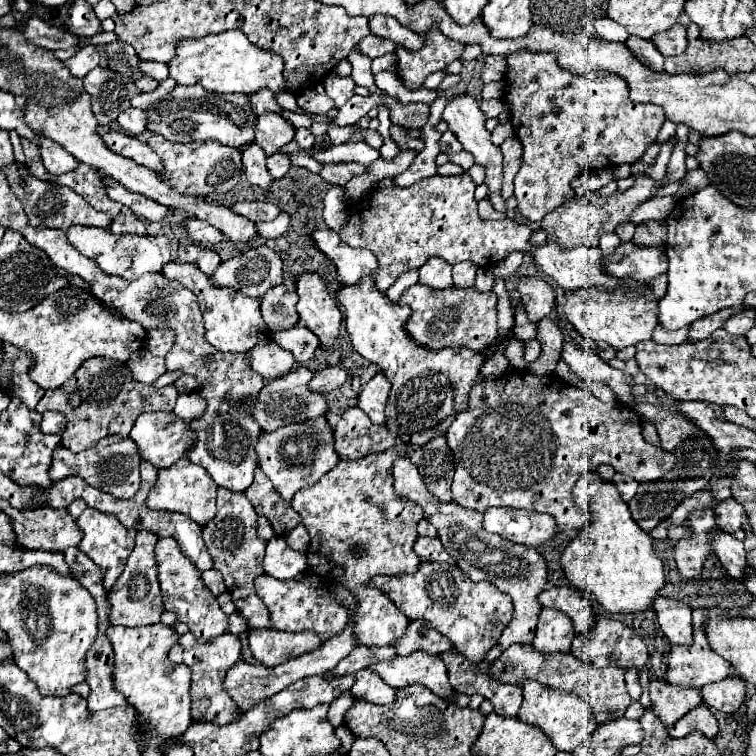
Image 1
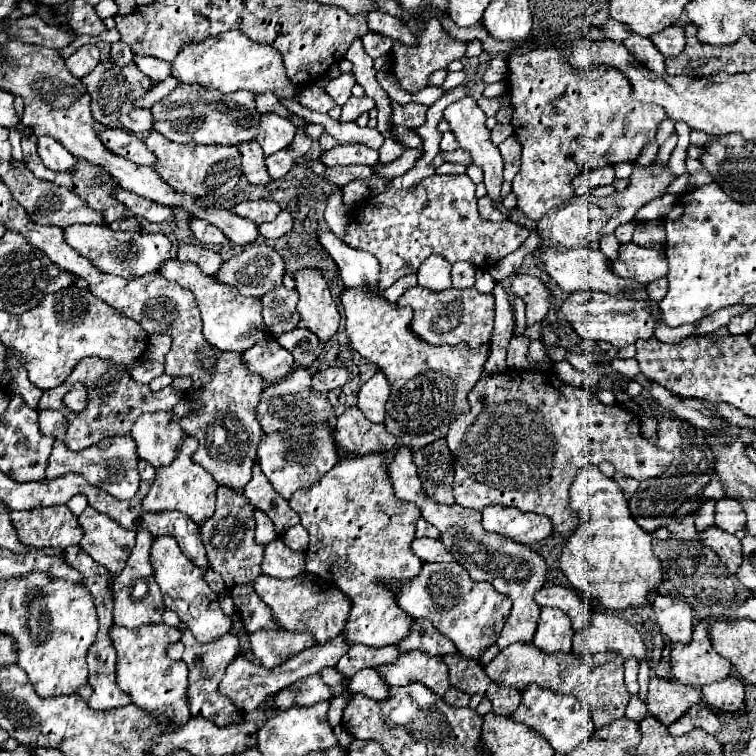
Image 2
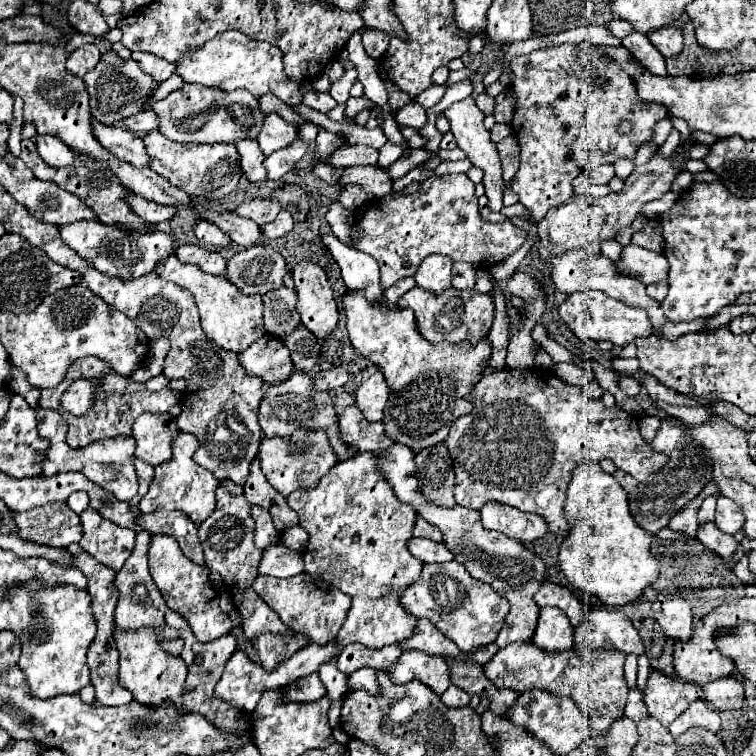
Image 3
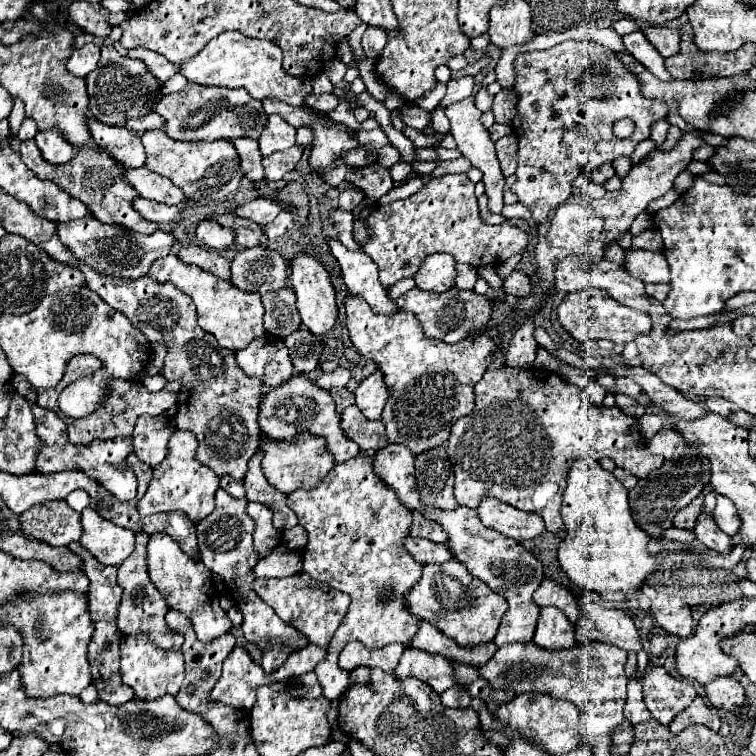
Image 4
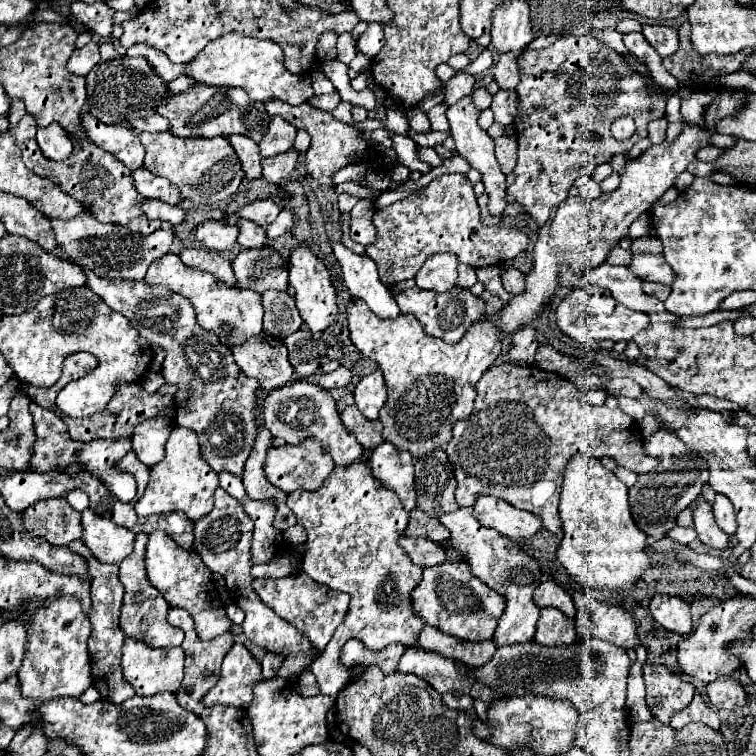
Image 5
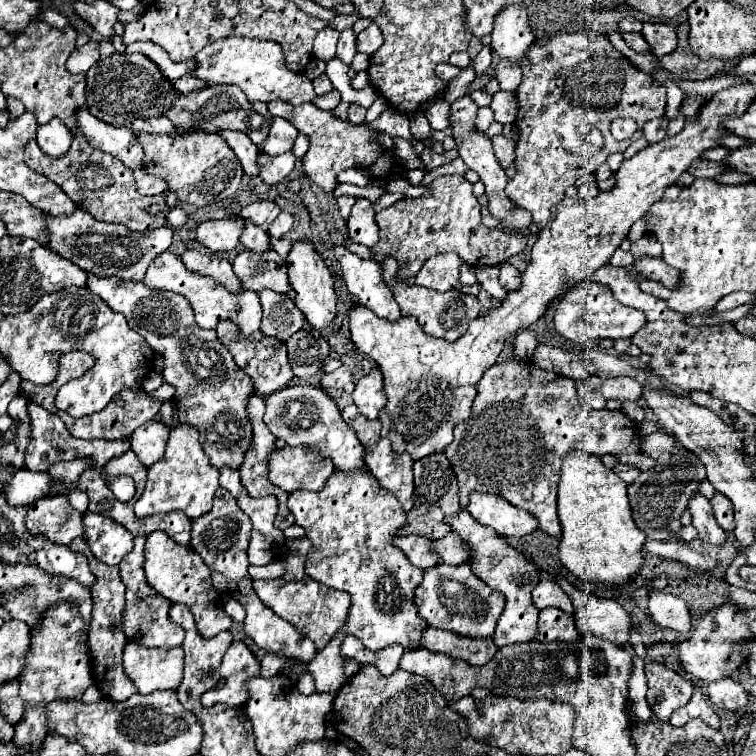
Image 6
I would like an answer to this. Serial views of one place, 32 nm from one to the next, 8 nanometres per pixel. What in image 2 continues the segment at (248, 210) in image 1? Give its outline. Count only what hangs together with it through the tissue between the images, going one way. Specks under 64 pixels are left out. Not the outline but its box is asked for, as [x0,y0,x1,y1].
[234,200,280,224]

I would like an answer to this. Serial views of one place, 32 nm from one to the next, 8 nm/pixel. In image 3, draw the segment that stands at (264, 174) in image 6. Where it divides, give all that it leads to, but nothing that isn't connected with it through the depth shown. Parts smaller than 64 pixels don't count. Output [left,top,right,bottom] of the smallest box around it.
[264,136,308,180]

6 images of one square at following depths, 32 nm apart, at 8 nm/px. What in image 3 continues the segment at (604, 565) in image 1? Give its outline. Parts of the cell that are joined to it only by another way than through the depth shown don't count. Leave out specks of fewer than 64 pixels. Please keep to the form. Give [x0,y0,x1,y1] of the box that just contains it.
[560,464,658,606]

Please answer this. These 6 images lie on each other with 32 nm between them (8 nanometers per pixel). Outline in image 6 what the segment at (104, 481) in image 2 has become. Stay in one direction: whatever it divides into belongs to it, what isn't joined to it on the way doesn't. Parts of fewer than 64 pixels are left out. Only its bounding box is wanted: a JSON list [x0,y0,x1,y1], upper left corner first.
[26,402,134,502]

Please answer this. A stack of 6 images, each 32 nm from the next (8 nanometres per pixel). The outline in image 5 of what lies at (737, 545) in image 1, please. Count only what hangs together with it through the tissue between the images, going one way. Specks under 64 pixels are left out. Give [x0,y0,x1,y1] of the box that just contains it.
[694,498,730,550]

